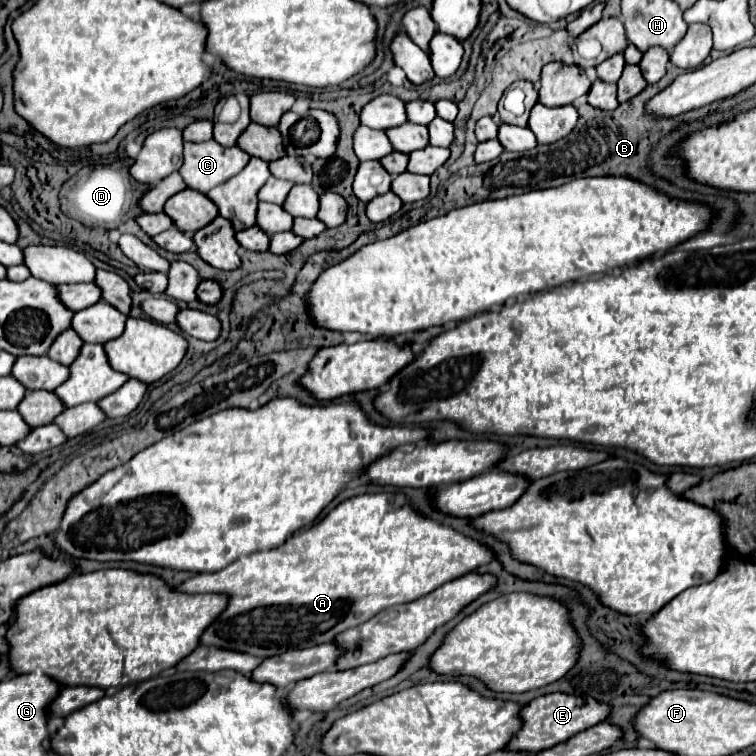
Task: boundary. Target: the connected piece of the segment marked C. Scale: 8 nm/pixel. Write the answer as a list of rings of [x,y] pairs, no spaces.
[[[215,140],[201,144],[185,142],[185,162],[179,170],[185,184],[199,192],[209,192],[211,188],[227,182],[239,174],[251,156],[237,146],[221,146]]]

